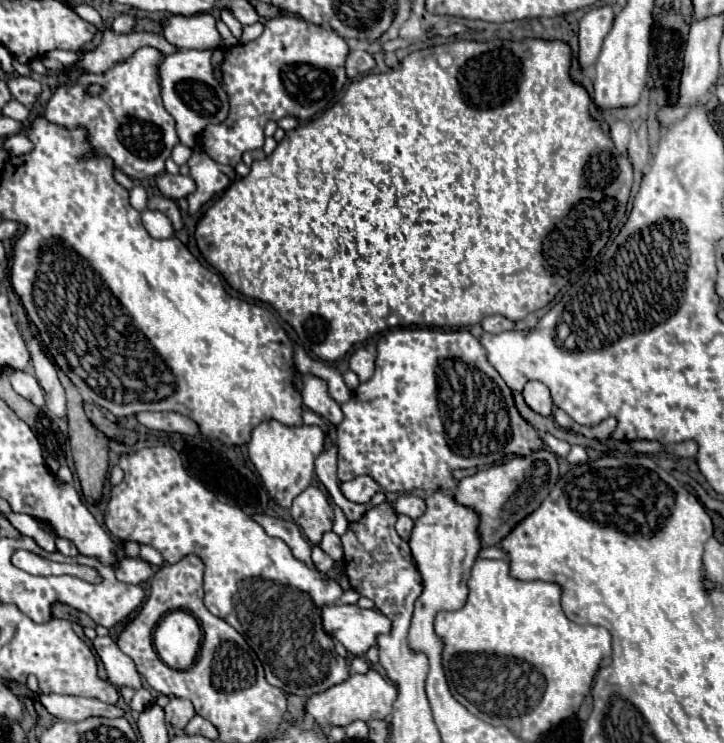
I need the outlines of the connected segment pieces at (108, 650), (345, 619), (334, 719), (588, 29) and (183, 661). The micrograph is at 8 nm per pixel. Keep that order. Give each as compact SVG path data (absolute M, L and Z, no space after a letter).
M97 636L93 640L93 648L95 648L97 656L101 658L107 678L113 686L117 686L117 688L129 686L133 690L141 688L141 676L133 664L133 660L119 650L115 640L111 640L109 636L103 636L103 638Z
M329 604L329 606L323 606L323 630L335 640L339 640L353 656L363 656L377 642L379 634L385 634L391 630L391 620L383 616L379 610L365 610L359 606L345 606L345 604Z
M369 668L365 674L351 674L345 682L335 684L333 688L311 696L305 710L315 718L317 726L325 726L325 724L347 726L355 720L385 718L391 712L395 698L397 698L397 684L393 684L389 678L379 674L375 668Z
M603 4L597 8L591 8L579 22L579 62L581 66L589 66L597 60L603 38L613 26L613 6Z
M171 610L163 616L163 624L155 628L153 644L167 666L175 670L187 670L195 664L201 638L201 626L191 612Z

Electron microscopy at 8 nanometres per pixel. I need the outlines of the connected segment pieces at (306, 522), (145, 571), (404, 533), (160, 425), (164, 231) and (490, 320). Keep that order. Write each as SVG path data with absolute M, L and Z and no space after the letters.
M309 486L293 500L291 516L311 544L319 544L321 536L333 526L333 508L319 486Z
M123 558L117 564L117 580L127 584L141 584L153 576L153 568L149 562L141 558Z
M399 516L395 528L397 528L397 534L401 538L409 538L411 536L411 530L413 530L413 520L409 516Z
M139 412L137 420L143 426L161 432L179 432L185 436L193 436L199 432L197 424L187 416L181 416L179 412Z
M145 210L145 212L141 212L141 218L143 218L143 224L145 224L147 232L153 238L171 238L174 235L173 224L163 212Z
M487 316L487 318L483 318L481 326L485 332L491 332L491 334L499 334L499 332L515 328L515 324L511 320L507 320L505 316Z

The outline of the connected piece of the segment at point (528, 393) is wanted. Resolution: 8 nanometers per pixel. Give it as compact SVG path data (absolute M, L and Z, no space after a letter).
M529 382L523 390L523 398L527 402L527 406L531 410L535 410L537 414L541 416L551 416L553 412L553 402L551 402L551 394L549 394L549 388L543 384L543 382Z

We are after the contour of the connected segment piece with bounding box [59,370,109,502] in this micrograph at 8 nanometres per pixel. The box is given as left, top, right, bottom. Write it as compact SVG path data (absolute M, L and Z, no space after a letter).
M59 370L59 380L65 388L67 394L67 424L69 424L69 442L71 442L71 450L73 450L73 460L75 460L75 468L77 468L77 476L81 480L81 488L83 488L83 496L87 500L99 500L101 498L101 490L103 490L103 480L107 476L107 452L109 452L109 438L103 432L97 432L97 428L93 428L93 424L89 424L89 418L83 412L83 398L77 392L75 384L65 376L65 372Z

